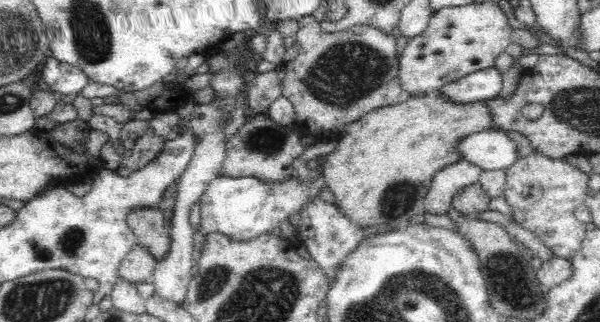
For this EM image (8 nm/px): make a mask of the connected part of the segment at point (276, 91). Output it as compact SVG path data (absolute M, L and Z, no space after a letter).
M275 70L251 75L245 91L250 108L260 113L266 113L270 104L283 95L281 81Z

